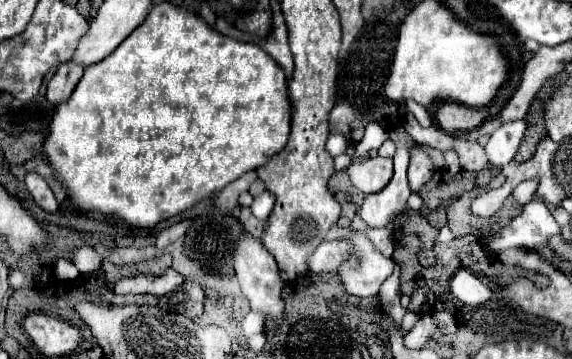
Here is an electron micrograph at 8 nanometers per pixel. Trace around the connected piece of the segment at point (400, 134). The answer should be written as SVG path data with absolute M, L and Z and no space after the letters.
M400 127L396 131L390 131L390 139L396 143L396 155L394 155L394 177L386 189L380 193L366 195L360 217L368 227L386 227L392 223L406 207L406 201L410 197L410 187L406 179L408 159L410 159L410 147L414 145L412 137Z

